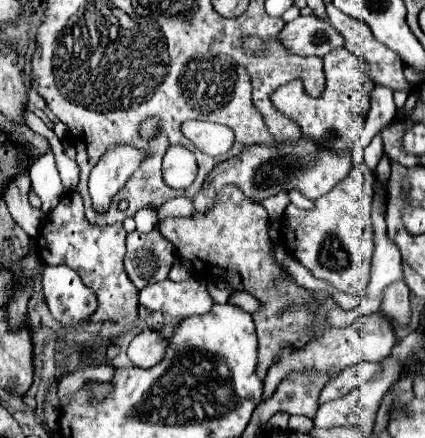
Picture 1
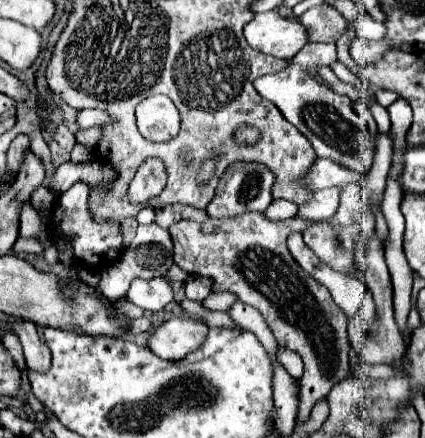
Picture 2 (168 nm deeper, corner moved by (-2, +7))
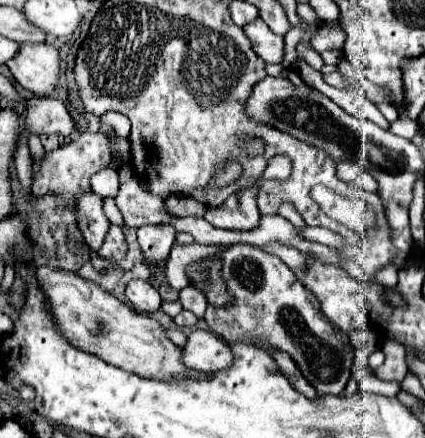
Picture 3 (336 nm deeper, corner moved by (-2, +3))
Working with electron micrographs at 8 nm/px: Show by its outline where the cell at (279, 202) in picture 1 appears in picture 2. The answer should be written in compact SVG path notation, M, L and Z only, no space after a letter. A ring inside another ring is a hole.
M319 158L309 170L309 176L303 178L303 184L313 190L325 190L333 186L343 186L343 184L355 184L359 180L361 180L361 174L343 168L333 160Z

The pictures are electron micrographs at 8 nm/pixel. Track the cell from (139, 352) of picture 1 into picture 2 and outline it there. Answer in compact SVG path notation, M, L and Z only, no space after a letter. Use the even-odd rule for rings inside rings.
M171 318L149 338L149 348L163 360L183 360L207 338L209 328L201 320Z

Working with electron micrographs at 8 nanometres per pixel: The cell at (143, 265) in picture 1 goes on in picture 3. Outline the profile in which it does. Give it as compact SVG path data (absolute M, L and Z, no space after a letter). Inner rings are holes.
M145 224L137 228L137 240L145 264L149 268L157 268L157 264L169 258L175 244L175 228L171 224Z

